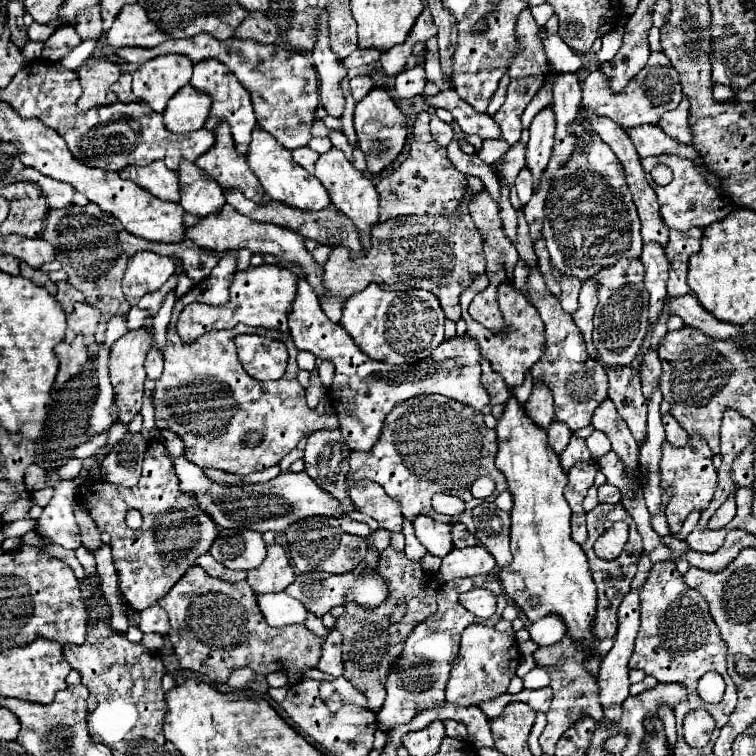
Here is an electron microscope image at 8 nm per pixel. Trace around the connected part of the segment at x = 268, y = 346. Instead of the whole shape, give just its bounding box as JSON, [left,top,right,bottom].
[235,334,287,380]

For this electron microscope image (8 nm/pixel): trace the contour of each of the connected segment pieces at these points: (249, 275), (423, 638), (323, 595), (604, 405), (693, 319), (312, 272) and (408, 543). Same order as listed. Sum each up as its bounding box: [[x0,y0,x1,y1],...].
[[177,266,299,342],[377,578,507,728],[287,546,387,618],[593,398,639,478],[651,294,743,350],[185,204,323,294],[403,520,427,562]]

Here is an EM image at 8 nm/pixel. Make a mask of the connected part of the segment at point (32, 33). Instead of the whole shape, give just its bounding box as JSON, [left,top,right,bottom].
[27,20,57,42]

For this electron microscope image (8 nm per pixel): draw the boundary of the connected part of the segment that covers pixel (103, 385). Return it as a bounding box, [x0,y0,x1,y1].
[87,344,113,438]

